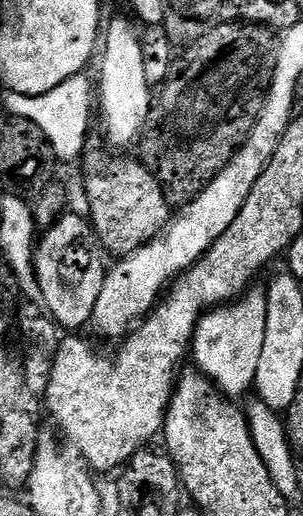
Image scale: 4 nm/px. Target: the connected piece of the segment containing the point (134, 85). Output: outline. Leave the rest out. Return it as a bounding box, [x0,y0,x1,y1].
[99,20,151,148]

